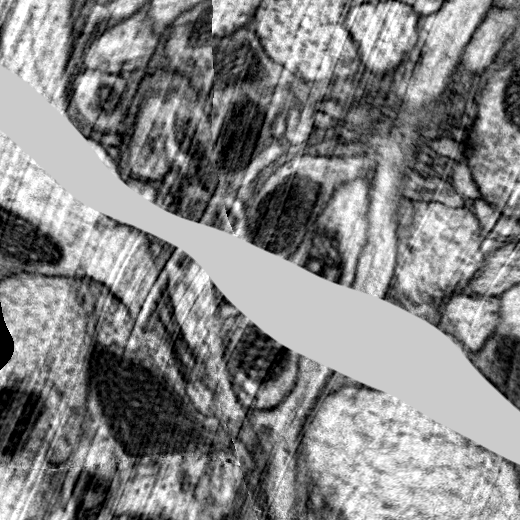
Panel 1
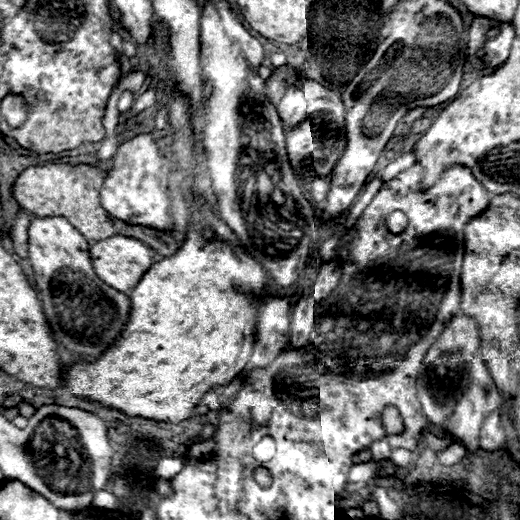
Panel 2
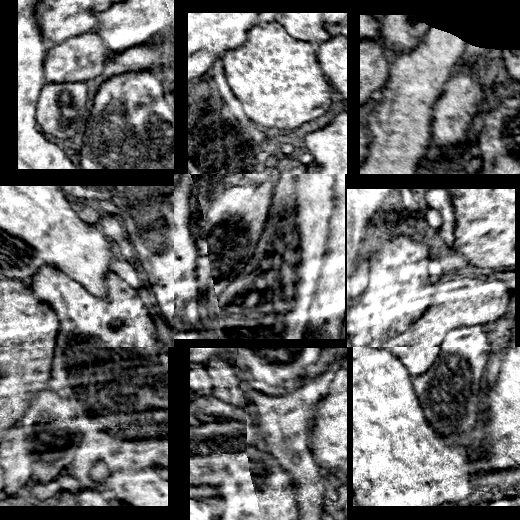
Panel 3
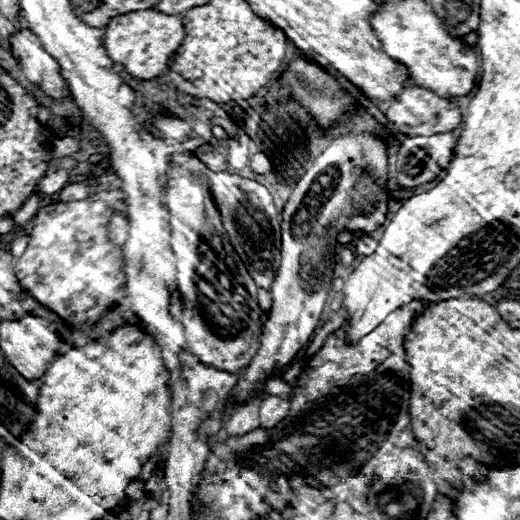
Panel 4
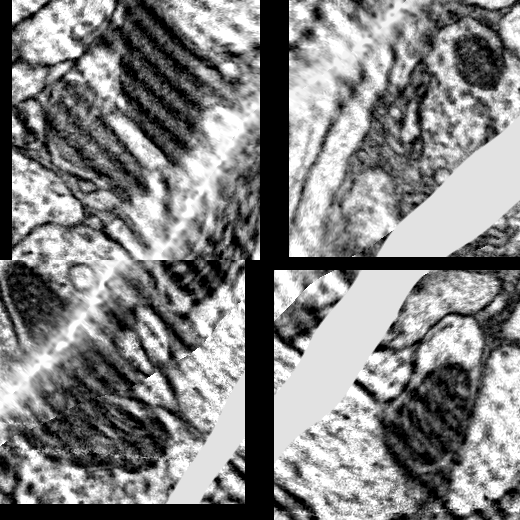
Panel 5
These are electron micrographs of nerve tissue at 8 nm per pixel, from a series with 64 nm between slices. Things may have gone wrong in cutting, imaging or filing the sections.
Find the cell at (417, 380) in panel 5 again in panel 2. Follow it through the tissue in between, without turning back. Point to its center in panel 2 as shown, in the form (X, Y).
(85, 310)

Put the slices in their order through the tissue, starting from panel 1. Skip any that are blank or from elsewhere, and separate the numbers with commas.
1, 4, 3, 2, 5

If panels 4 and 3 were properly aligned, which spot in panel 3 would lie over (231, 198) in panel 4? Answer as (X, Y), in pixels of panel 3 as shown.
(264, 203)

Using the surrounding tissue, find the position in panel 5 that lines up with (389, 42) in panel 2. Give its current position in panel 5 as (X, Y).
(119, 108)

